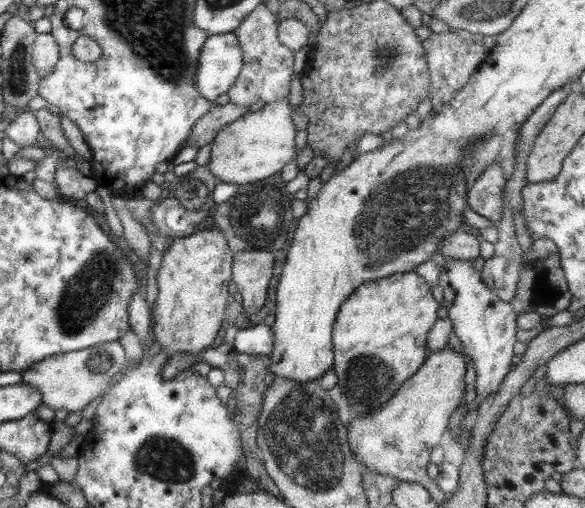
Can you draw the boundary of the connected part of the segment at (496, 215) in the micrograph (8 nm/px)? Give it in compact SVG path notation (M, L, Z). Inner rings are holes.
M501 163L488 166L487 170L472 184L467 191L467 204L479 216L497 223L503 218L506 181Z

